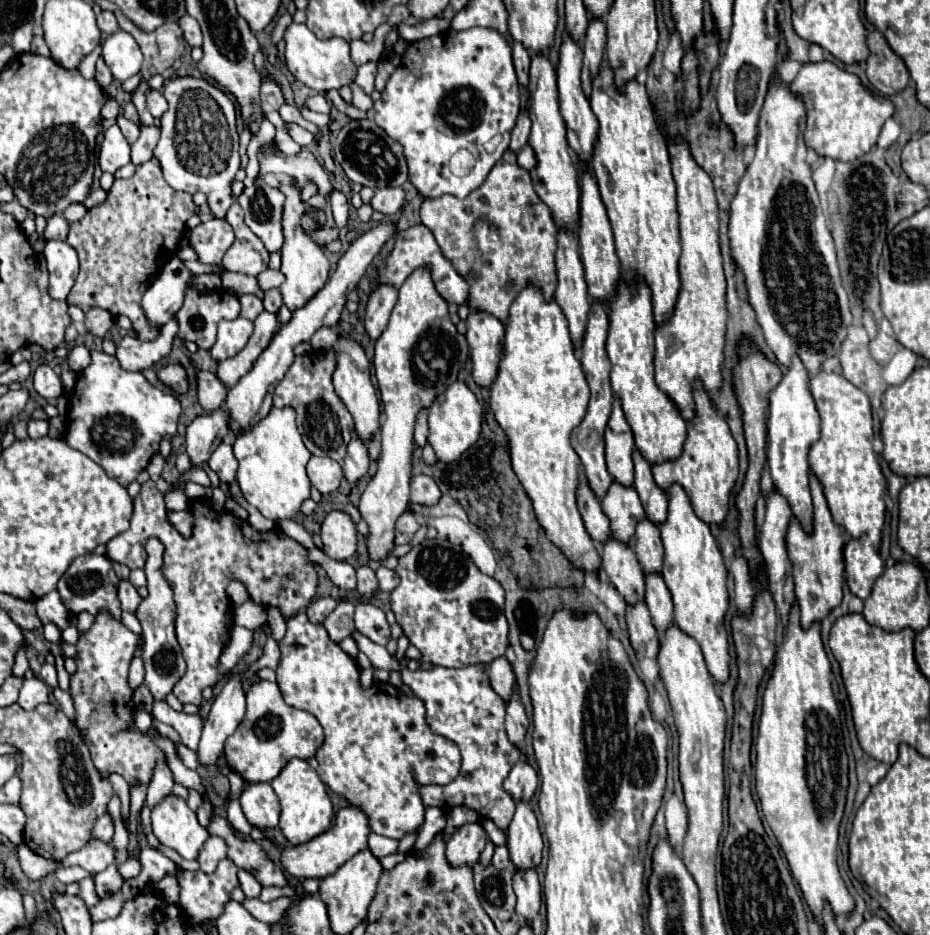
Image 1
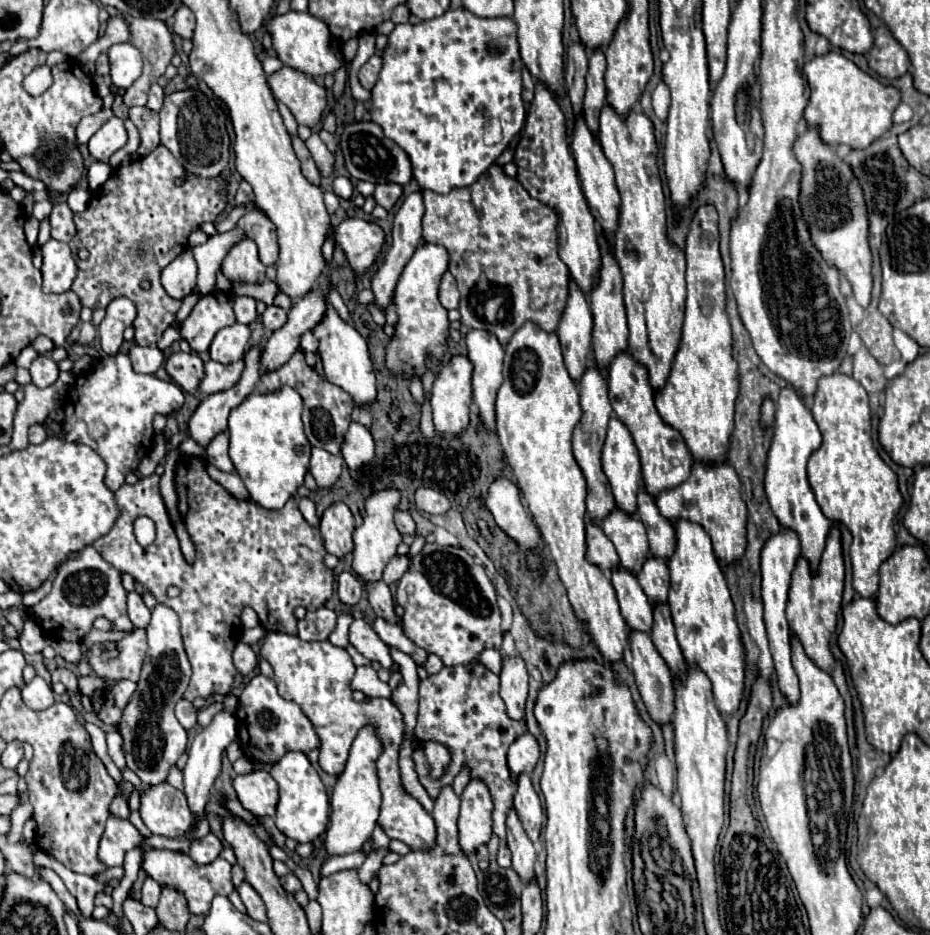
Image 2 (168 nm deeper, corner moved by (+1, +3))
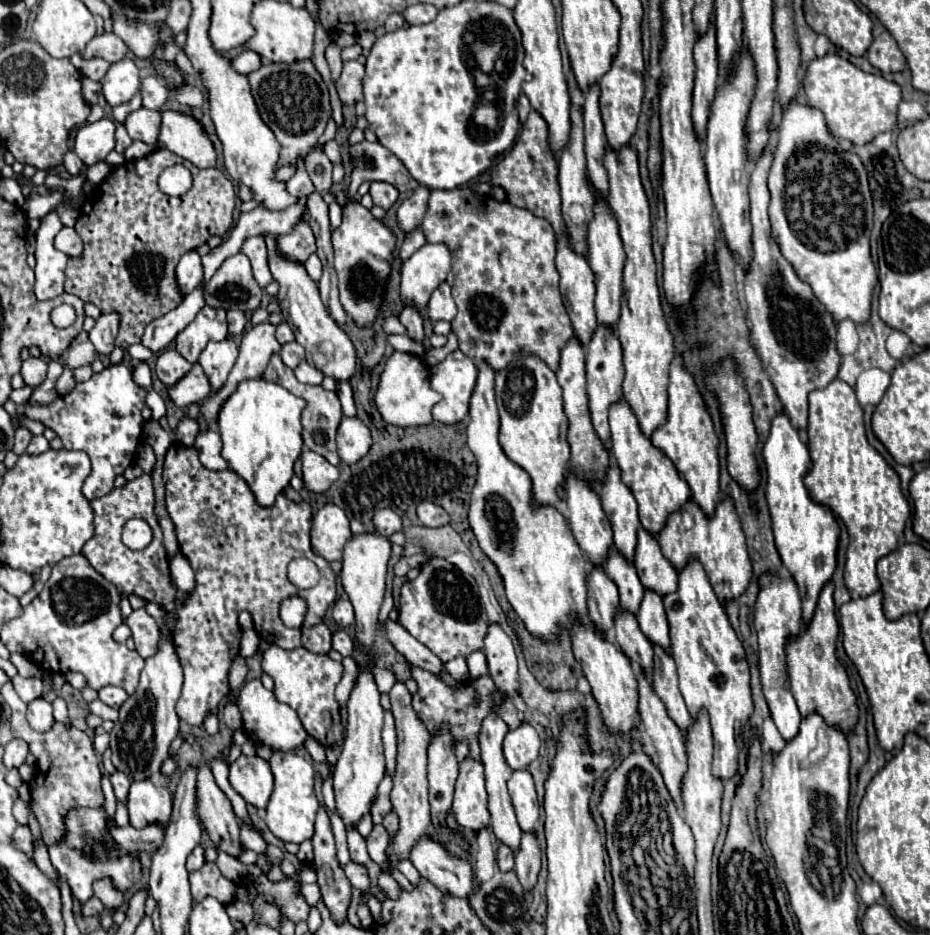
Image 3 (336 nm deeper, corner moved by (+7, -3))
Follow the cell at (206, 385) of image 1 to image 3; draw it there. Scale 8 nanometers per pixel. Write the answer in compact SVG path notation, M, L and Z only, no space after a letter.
M165 350L159 358L157 358L157 366L155 366L155 374L157 378L167 386L175 386L189 370L193 368L191 362L187 362L177 350Z

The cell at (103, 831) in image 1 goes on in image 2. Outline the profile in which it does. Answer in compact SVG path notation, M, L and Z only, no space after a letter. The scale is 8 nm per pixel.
M119 792L119 794L115 796L115 800L111 802L111 814L115 814L115 816L123 816L123 818L129 816L129 804L127 804L127 796L125 796L125 792Z

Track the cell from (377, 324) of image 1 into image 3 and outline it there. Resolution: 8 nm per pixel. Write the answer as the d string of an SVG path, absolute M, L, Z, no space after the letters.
M419 186L397 210L397 222L399 228L409 234L415 228L421 226L421 220L427 210L427 200L429 200L429 190L425 186Z

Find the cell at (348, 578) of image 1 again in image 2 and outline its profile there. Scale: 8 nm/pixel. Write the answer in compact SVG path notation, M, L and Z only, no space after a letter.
M343 572L339 578L337 578L337 594L339 594L339 600L347 606L355 606L359 600L361 600L361 594L363 594L363 584L361 580L351 574L351 572Z

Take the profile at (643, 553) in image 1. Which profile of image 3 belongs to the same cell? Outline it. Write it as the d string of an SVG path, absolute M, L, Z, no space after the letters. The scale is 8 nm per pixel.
M645 590L645 596L637 610L637 620L639 620L639 628L653 644L661 644L667 652L671 652L669 624L663 610L663 598L657 592Z

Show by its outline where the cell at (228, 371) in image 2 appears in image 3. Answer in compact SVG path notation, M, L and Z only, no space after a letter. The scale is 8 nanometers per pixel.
M195 364L187 376L183 376L175 386L169 388L169 394L177 406L197 404L211 394L209 378L205 378L205 372L201 370L201 366Z

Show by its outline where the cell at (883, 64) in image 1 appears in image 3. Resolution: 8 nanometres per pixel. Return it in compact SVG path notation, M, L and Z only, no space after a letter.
M887 30L877 40L873 40L867 50L867 60L881 72L901 72L907 68L903 52Z

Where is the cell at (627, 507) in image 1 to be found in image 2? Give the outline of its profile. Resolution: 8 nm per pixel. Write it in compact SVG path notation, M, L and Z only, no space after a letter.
M615 508L601 524L605 536L613 542L617 554L619 554L619 564L637 576L649 556L649 544L647 544L647 530L643 522L635 516L625 514L623 510Z

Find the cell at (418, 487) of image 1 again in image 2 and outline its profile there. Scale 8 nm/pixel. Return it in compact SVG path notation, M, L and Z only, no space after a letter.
M419 488L415 492L415 504L421 512L427 512L427 514L443 514L451 508L451 502L447 500L447 496L443 496L433 488Z

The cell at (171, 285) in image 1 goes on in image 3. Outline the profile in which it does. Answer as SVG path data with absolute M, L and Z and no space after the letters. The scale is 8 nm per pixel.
M195 250L187 252L181 256L177 270L175 270L175 282L177 288L181 290L181 294L189 294L193 288L197 288L203 280L203 266L201 266L201 258Z

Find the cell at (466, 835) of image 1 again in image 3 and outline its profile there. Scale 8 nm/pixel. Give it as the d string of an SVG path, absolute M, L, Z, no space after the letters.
M465 758L459 764L453 814L463 830L479 832L489 826L487 790L485 790L485 776L481 762Z

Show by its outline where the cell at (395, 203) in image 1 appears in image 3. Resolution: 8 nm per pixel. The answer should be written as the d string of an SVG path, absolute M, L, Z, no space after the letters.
M373 182L369 188L369 194L373 198L375 206L381 206L383 210L389 210L393 206L393 202L397 200L399 192L395 186L387 184L387 182Z

